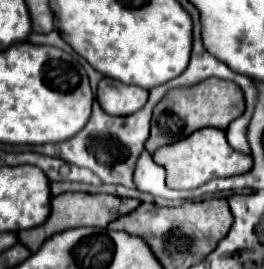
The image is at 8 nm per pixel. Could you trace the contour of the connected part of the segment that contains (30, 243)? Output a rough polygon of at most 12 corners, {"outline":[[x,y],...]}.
{"outline":[[62,193],[40,227],[18,231],[32,253],[54,233],[106,227],[138,199]]}

